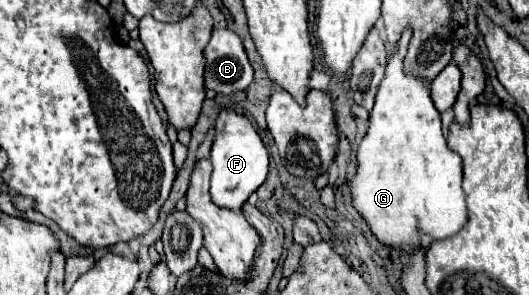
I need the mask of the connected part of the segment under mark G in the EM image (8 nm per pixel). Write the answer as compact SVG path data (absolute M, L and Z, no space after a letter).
M411 27L401 31L399 41L391 49L385 65L385 79L379 85L375 107L369 117L369 131L363 137L357 151L357 175L351 183L353 203L363 219L369 223L375 237L395 249L415 251L419 245L429 245L425 241L445 239L455 235L467 223L465 195L461 189L461 157L453 155L441 131L441 115L431 101L431 91L425 79L407 73L403 59L407 55L407 45L411 39Z

